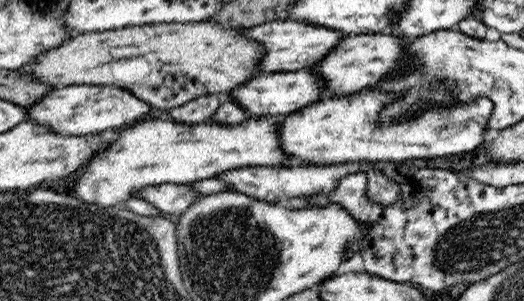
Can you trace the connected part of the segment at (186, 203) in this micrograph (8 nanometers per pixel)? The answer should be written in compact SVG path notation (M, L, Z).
M162 183L156 186L145 186L138 195L145 201L153 203L160 213L173 213L179 216L203 196L203 193L193 190L191 184Z

